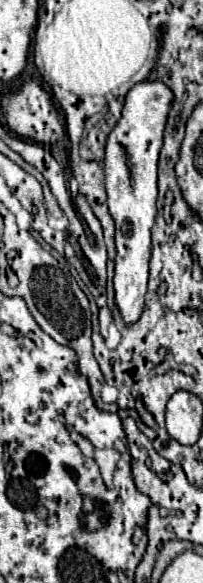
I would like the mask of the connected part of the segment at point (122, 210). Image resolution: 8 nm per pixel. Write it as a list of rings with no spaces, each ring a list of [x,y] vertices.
[[[140,82],[130,88],[124,100],[122,118],[110,132],[104,157],[107,204],[116,222],[116,274],[113,285],[116,304],[126,324],[138,320],[142,314],[144,294],[148,285],[148,260],[150,260],[150,228],[156,216],[156,168],[162,150],[164,128],[174,92],[164,82]]]

